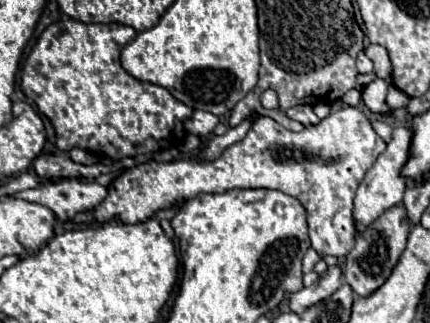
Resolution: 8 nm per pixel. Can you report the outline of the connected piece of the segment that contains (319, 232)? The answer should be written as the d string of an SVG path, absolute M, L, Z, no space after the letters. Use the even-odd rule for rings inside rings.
M335 100L329 104L331 112L317 124L317 126L307 126L301 132L291 132L277 124L271 118L261 118L251 126L247 136L225 148L225 152L215 158L213 162L209 160L199 160L199 158L181 158L173 162L147 162L139 164L135 168L123 170L111 184L109 184L109 194L107 198L87 210L79 212L73 218L73 224L91 224L91 222L109 222L117 218L123 224L137 224L149 220L155 212L171 208L177 202L185 202L195 198L201 192L227 192L233 188L273 188L281 190L283 194L295 196L307 210L307 222L309 222L309 238L319 256L337 256L343 258L347 252L351 252L355 244L355 218L353 218L353 198L357 192L357 186L361 184L365 172L373 166L377 156L385 150L385 142L381 136L375 134L369 118L353 106L343 104L343 100Z

